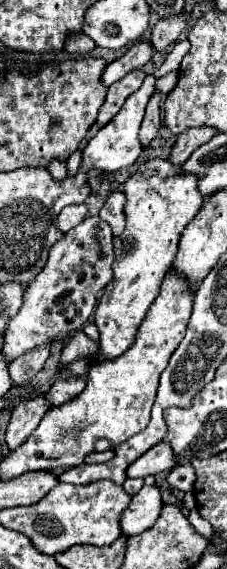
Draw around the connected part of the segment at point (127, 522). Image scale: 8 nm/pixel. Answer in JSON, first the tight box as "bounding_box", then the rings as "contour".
{"bounding_box":[120,485,162,535],"contour":[[[144,485],[136,495],[132,495],[128,507],[120,517],[120,529],[124,535],[138,535],[150,529],[162,509],[160,491],[154,485]]]}

